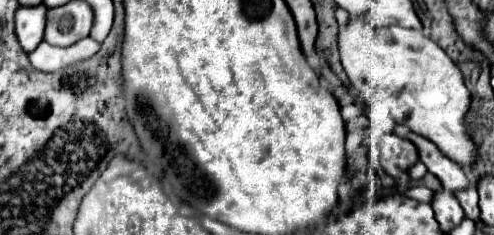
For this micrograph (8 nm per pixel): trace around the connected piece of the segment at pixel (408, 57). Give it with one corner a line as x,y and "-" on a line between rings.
365,17
351,19
339,33
339,51
343,69
355,87
353,69
383,69
385,73
371,73
369,87
381,87
383,91
393,85
393,73
397,79
397,93
391,95
389,105
397,123
407,125
413,133
433,141
445,157
463,165
463,169
477,163
477,143
465,127
465,117
471,111
473,95
463,83
459,65
443,53
443,49
429,37
415,29
403,27
371,27

